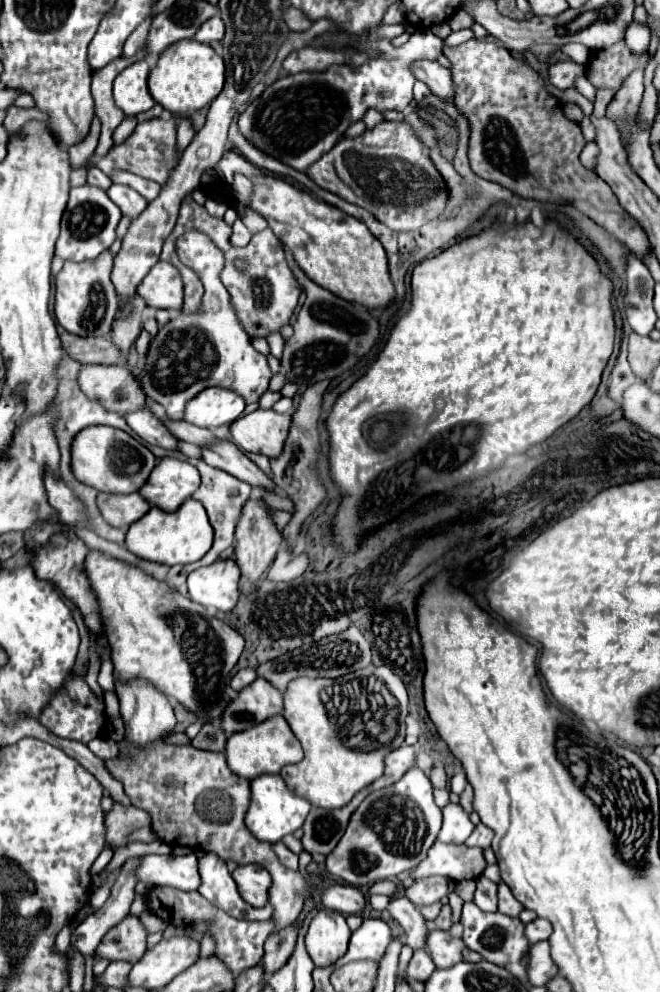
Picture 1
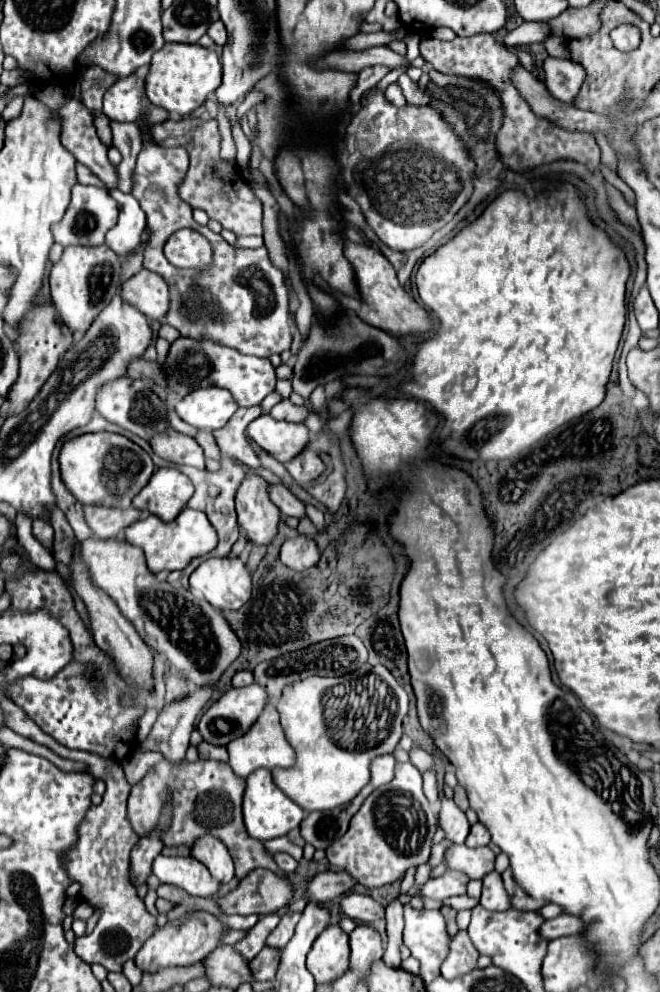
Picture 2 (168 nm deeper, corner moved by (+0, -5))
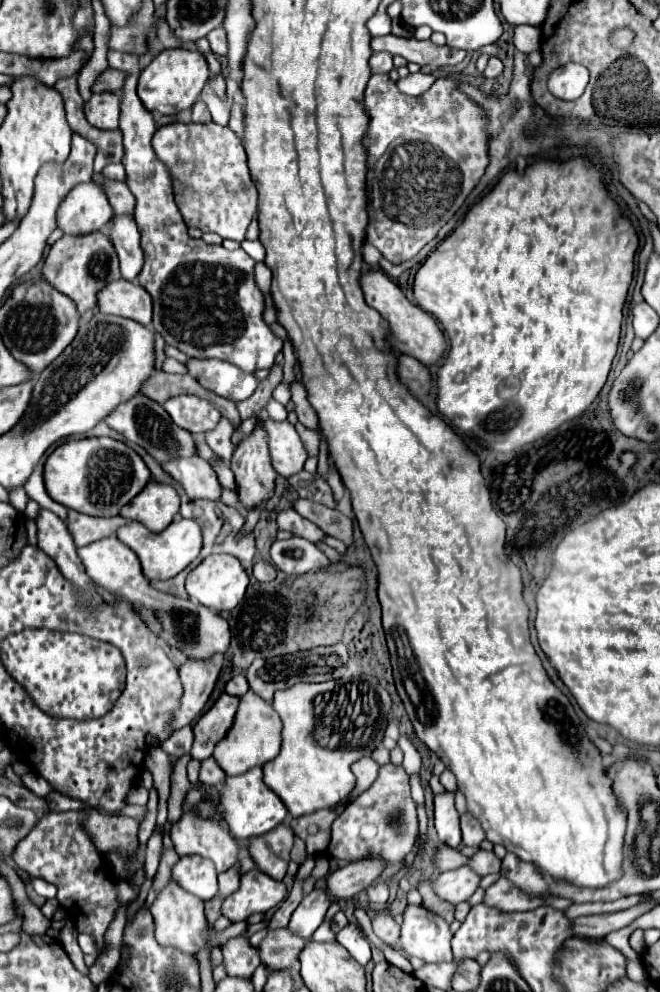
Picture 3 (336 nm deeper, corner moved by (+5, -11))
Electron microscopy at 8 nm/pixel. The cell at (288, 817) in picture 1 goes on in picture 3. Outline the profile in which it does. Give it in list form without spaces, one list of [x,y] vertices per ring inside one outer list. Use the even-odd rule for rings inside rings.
[[[262,767],[250,769],[244,775],[224,779],[224,785],[220,789],[220,813],[224,815],[224,821],[228,823],[230,833],[238,841],[264,835],[288,817],[288,811],[280,801],[280,797],[272,789],[268,789],[266,783],[262,781]]]

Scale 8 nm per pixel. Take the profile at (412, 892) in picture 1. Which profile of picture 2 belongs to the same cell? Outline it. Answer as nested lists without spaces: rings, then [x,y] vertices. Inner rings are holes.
[[[445,871],[445,875],[441,875],[437,879],[429,879],[421,887],[421,897],[443,901],[453,895],[465,895],[467,883],[469,883],[467,875],[461,875],[459,871]]]

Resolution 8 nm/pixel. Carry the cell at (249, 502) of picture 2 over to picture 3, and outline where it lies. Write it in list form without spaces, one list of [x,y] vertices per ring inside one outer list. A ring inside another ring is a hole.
[[[260,419],[254,431],[238,443],[232,455],[232,471],[238,483],[238,497],[248,509],[260,505],[272,495],[278,473],[272,467],[268,453],[268,433],[264,431]]]

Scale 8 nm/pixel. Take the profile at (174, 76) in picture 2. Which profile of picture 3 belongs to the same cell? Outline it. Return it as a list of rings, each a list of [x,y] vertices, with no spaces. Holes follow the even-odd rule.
[[[164,49],[152,59],[148,67],[142,69],[138,77],[138,97],[148,111],[158,111],[162,115],[176,115],[182,109],[190,109],[196,103],[208,77],[210,77],[208,63],[200,51]]]

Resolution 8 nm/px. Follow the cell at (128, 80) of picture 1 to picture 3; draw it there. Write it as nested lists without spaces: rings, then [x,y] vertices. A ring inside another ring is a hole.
[[[92,93],[84,103],[86,121],[98,129],[116,129],[120,117],[120,99],[112,93]]]

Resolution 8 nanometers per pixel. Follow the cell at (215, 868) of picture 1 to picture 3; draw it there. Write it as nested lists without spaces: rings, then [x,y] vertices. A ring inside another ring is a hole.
[[[182,813],[182,817],[172,825],[170,829],[170,839],[174,843],[174,849],[176,853],[182,857],[182,855],[192,855],[192,853],[200,853],[202,857],[208,857],[214,861],[216,865],[216,871],[218,873],[224,873],[228,871],[236,861],[238,861],[238,853],[242,851],[242,845],[230,835],[226,823],[222,823],[220,819],[216,817],[210,817],[210,819],[204,819],[200,817],[198,813]]]

